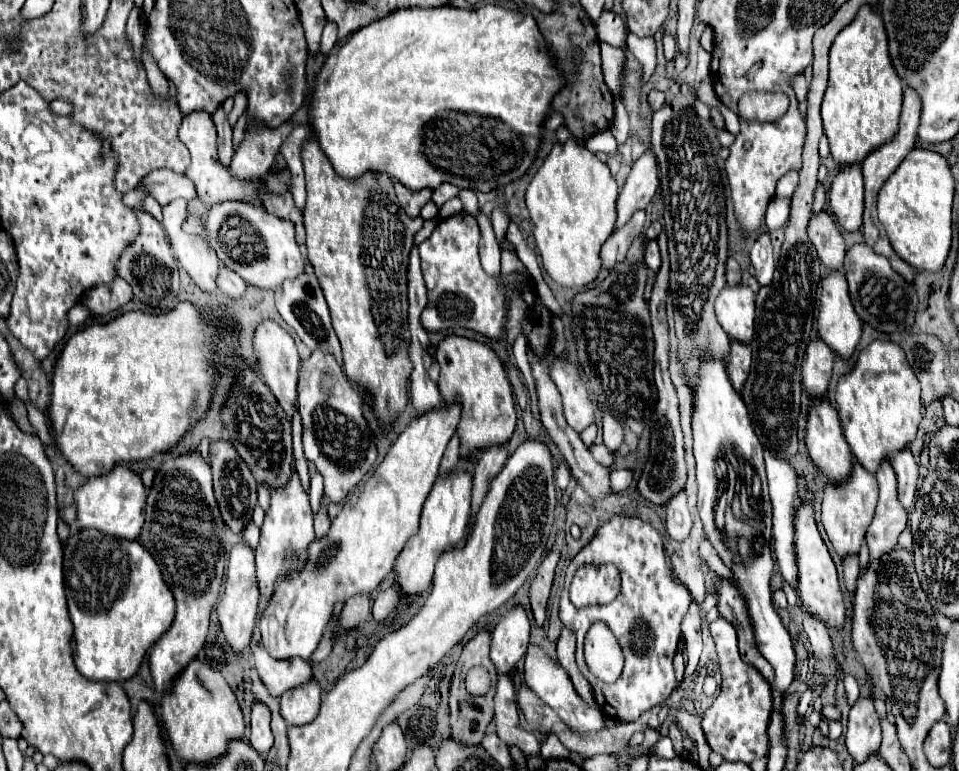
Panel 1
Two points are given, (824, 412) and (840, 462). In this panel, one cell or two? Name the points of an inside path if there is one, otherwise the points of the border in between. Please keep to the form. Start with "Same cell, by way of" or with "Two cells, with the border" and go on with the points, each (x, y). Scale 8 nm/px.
Same cell, by way of (838, 459)

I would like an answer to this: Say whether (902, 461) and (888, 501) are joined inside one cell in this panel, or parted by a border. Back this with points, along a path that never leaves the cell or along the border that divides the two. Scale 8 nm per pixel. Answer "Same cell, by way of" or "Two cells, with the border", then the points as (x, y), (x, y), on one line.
Two cells, with the border (890, 458), (891, 465), (893, 466), (893, 469), (896, 473), (899, 499), (901, 500), (903, 507), (905, 507), (905, 509), (909, 512)

